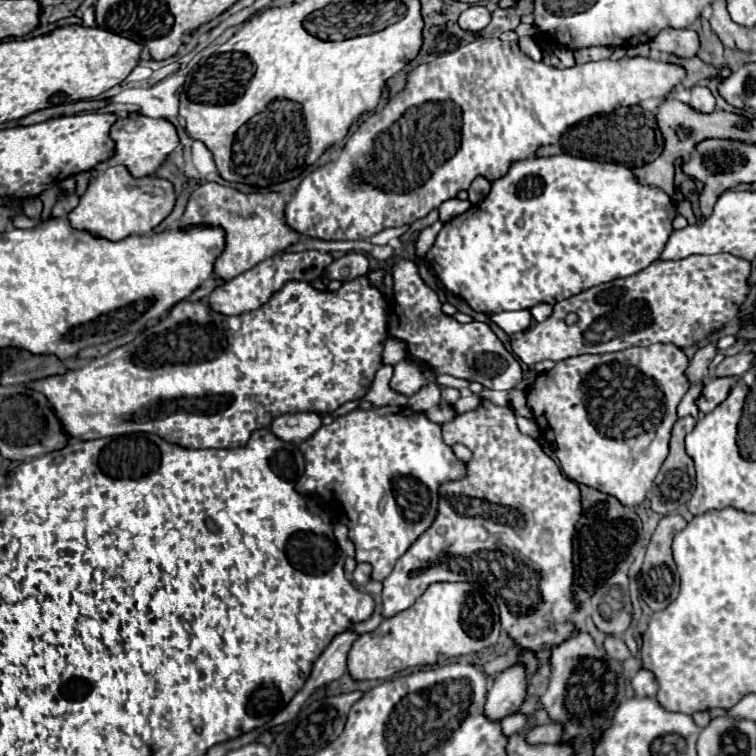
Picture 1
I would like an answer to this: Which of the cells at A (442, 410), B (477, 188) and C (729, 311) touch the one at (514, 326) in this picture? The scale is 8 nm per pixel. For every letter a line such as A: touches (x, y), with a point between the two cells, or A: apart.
A: apart
B: apart
C: touches (523, 331)

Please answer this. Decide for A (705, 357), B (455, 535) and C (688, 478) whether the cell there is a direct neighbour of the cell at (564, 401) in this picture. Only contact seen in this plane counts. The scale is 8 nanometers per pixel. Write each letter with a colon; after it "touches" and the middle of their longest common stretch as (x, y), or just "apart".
A: touches (687, 372)
B: touches (566, 475)
C: touches (663, 462)

